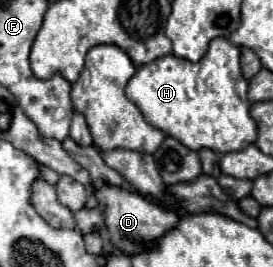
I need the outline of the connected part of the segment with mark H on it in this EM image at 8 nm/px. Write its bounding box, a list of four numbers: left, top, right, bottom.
[125,37,257,155]

